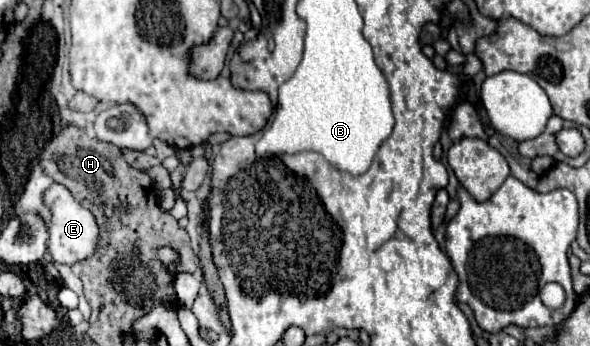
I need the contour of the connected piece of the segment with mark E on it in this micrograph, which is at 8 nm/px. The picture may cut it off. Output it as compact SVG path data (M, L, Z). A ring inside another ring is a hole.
M50 185L44 191L42 197L44 205L48 205L50 213L52 213L52 233L48 239L48 247L52 253L52 259L56 263L64 263L64 265L74 265L76 261L82 261L86 257L90 257L94 253L94 245L98 241L98 225L96 219L92 217L90 211L86 211L64 185Z

